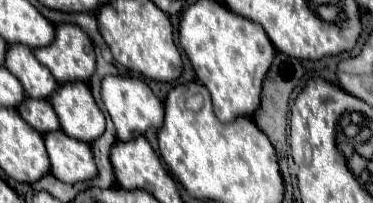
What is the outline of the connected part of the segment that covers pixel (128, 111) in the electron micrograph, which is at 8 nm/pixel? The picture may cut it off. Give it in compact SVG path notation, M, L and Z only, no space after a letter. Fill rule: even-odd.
M105 77L103 87L101 87L103 103L107 113L111 115L115 129L117 129L117 139L119 141L131 141L137 135L143 135L149 127L159 129L163 123L163 103L155 97L151 87L143 79L135 77Z

